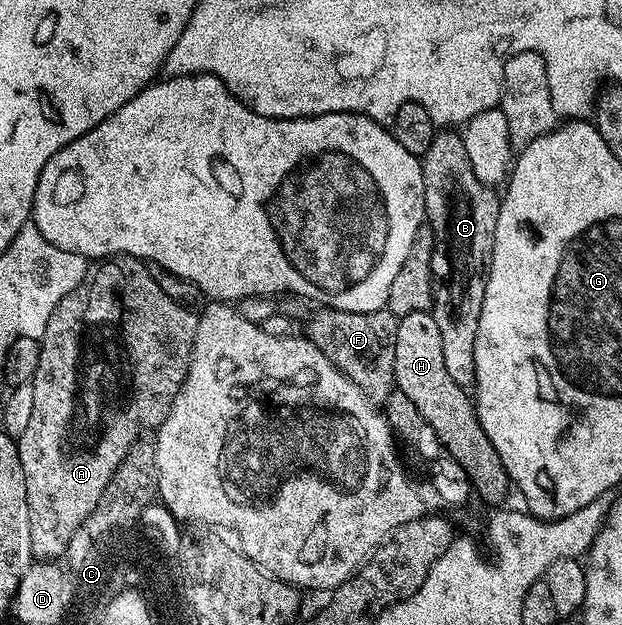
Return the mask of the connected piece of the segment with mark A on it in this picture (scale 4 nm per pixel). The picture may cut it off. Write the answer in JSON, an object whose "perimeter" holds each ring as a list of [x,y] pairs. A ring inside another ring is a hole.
{"perimeter":[[[121,256],[108,257],[100,260],[96,265],[99,266],[96,269],[94,266],[89,275],[83,278],[83,282],[73,291],[69,291],[69,295],[65,295],[65,299],[61,299],[61,303],[57,303],[57,307],[53,307],[53,315],[49,315],[49,323],[39,342],[41,363],[37,367],[34,377],[30,380],[30,385],[33,387],[33,415],[30,416],[29,424],[26,425],[24,433],[17,438],[21,467],[25,471],[25,491],[29,503],[31,556],[40,561],[54,562],[64,556],[73,533],[81,527],[86,517],[97,507],[105,487],[109,485],[114,473],[129,455],[130,448],[146,434],[143,433],[146,429],[148,431],[158,429],[159,424],[167,418],[173,407],[173,399],[177,395],[177,391],[182,389],[185,383],[193,355],[195,328],[199,322],[196,310],[186,309],[181,302],[174,301],[159,286],[158,279],[150,273],[152,270],[149,268],[148,262],[140,261],[138,257]]]}

